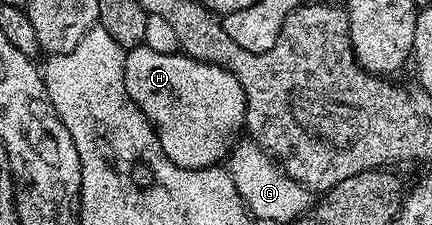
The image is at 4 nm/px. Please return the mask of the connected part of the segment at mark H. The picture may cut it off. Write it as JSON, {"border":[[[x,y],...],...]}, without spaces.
{"border":[[[136,45],[125,55],[125,86],[127,95],[147,115],[153,125],[161,150],[184,169],[211,169],[220,166],[226,160],[230,150],[242,136],[245,127],[245,89],[235,79],[231,71],[221,65],[207,61],[197,61],[186,53],[164,53],[151,51],[146,45]]]}

